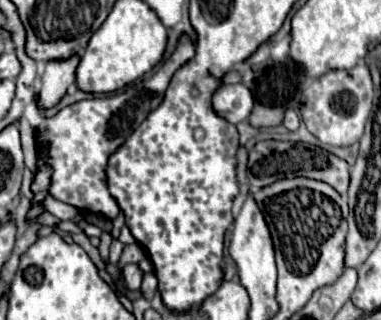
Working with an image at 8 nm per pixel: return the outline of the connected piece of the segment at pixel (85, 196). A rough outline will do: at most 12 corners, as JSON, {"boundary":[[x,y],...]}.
{"boundary":[[183,33],[143,85],[73,103],[37,127],[49,193],[117,217],[109,155],[161,103],[193,57]]}

